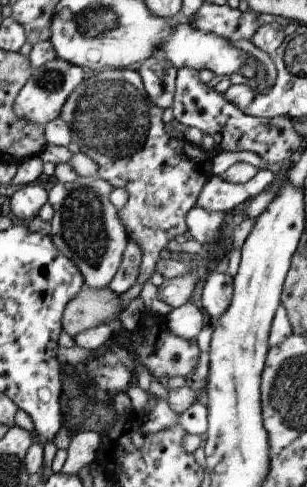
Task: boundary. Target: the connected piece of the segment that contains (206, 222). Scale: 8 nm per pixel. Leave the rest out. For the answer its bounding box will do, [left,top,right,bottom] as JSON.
[184,205,226,244]

